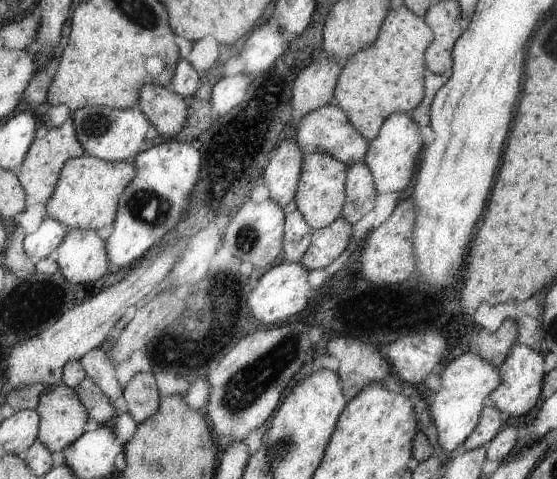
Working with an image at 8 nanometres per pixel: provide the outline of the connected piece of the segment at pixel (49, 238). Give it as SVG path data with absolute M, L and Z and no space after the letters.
M45 218L36 232L27 234L25 237L24 251L35 260L45 258L53 250L58 250L69 232L70 228L67 228L62 222Z

